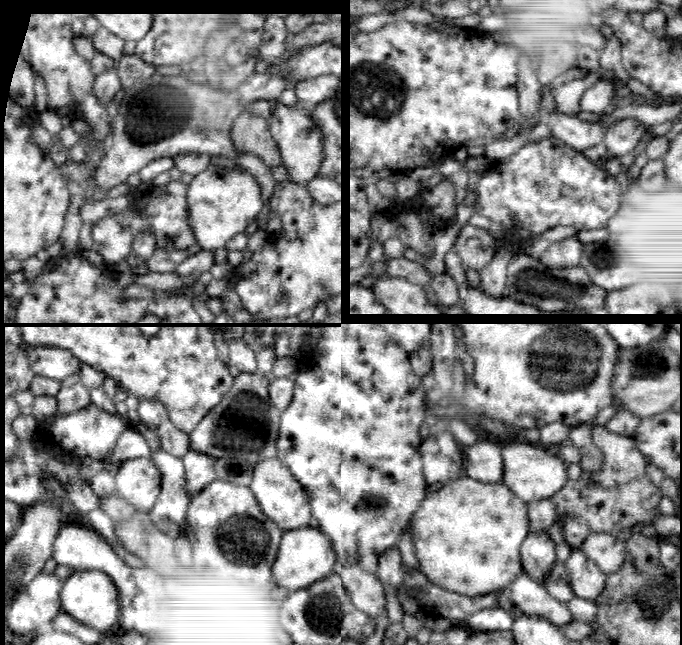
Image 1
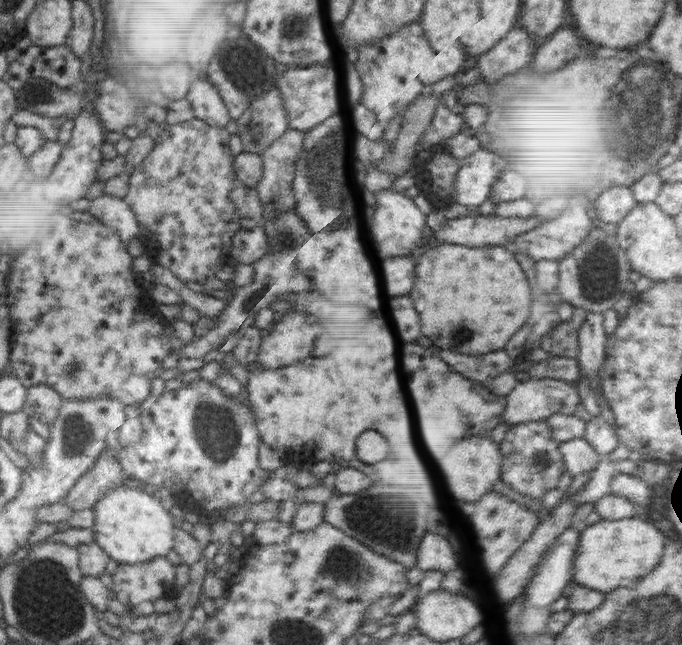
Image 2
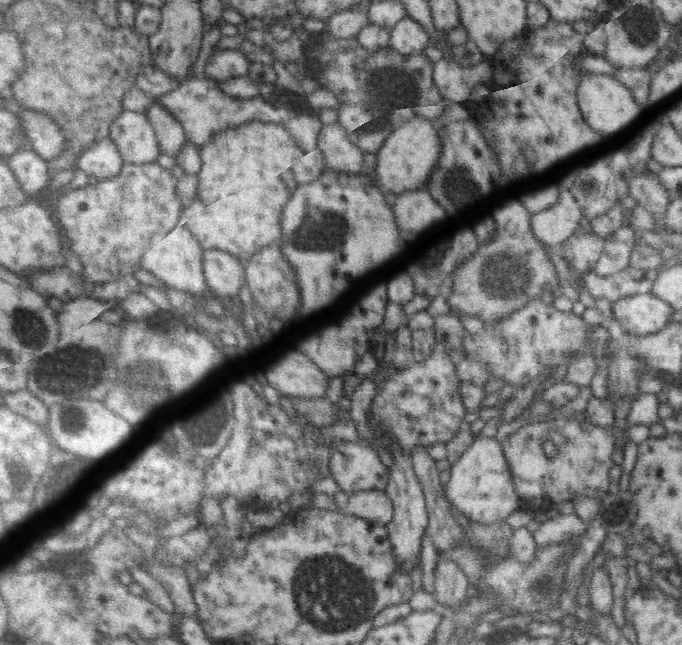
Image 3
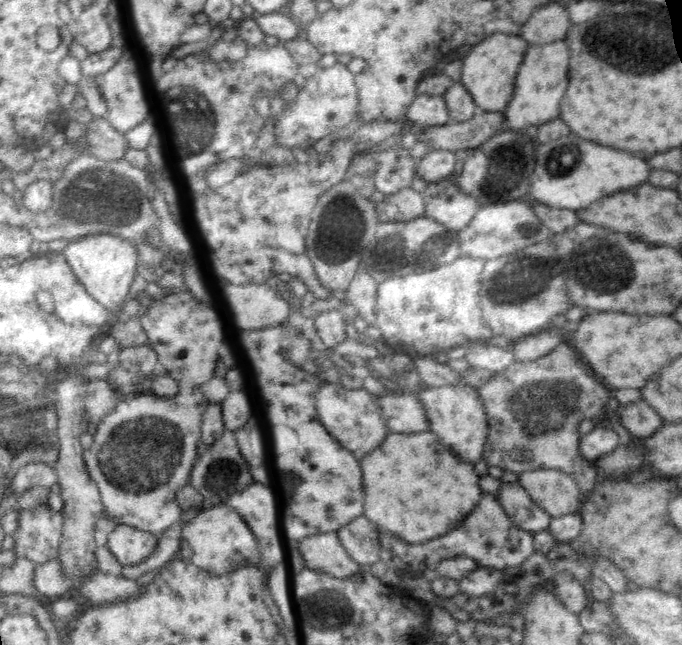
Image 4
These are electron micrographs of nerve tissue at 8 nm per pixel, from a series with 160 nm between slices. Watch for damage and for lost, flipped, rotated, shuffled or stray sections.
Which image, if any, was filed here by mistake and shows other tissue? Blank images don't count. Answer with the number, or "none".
none

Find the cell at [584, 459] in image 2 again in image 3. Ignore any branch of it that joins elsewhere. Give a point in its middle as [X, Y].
[410, 35]

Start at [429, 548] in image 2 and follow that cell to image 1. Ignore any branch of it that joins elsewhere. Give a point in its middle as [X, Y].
[197, 468]

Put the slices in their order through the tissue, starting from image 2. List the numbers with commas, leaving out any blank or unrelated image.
2, 1, 3, 4

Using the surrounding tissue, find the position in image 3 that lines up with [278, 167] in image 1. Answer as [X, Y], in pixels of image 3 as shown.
[417, 537]

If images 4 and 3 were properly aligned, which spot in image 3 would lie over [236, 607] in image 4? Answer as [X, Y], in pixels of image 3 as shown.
[486, 140]

